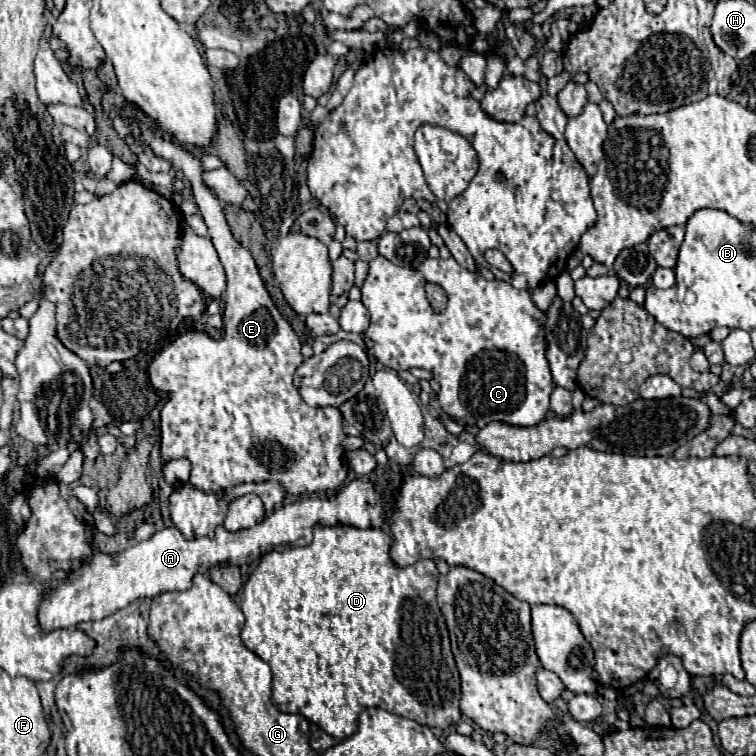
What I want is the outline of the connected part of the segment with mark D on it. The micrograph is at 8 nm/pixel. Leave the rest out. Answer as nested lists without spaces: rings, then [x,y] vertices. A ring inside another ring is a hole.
[[[317,524],[317,526],[313,526],[313,542],[309,546],[287,548],[281,552],[267,552],[243,586],[241,610],[245,614],[245,628],[241,630],[241,640],[251,652],[255,652],[261,660],[265,660],[271,666],[271,672],[273,672],[271,700],[273,700],[275,708],[281,712],[287,712],[287,714],[305,716],[309,722],[323,728],[329,736],[333,736],[333,706],[341,714],[347,712],[347,708],[357,712],[357,722],[349,722],[349,726],[347,726],[353,730],[357,730],[361,712],[365,708],[383,708],[387,712],[415,720],[421,726],[429,726],[429,728],[439,726],[445,730],[449,724],[461,722],[461,710],[459,710],[461,680],[459,680],[459,672],[457,672],[457,666],[455,666],[455,660],[453,660],[453,654],[449,648],[449,640],[445,634],[447,632],[445,620],[443,620],[437,600],[435,600],[435,590],[437,590],[437,580],[439,580],[435,562],[419,560],[409,568],[397,568],[397,566],[393,566],[393,562],[389,558],[389,548],[383,548],[383,544],[391,544],[391,536],[387,532],[383,532],[381,528],[361,530],[361,528],[347,526],[347,524],[335,524],[335,526]]]

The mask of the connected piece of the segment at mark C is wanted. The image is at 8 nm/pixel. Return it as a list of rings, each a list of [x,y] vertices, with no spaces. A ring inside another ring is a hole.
[[[377,256],[369,262],[369,274],[367,274],[367,280],[365,284],[361,286],[361,302],[367,306],[369,314],[371,314],[371,324],[369,328],[365,330],[365,346],[367,346],[367,352],[373,354],[383,366],[391,368],[391,370],[409,370],[409,368],[425,368],[433,374],[433,378],[441,384],[441,390],[439,390],[439,404],[441,404],[441,410],[451,418],[455,420],[457,424],[461,426],[477,426],[477,428],[485,428],[487,424],[491,422],[505,422],[505,424],[511,424],[511,426],[521,426],[521,428],[531,428],[531,426],[537,426],[541,420],[545,420],[547,412],[549,412],[549,396],[555,388],[553,380],[551,380],[551,372],[549,372],[549,362],[545,358],[545,314],[537,308],[537,304],[533,302],[531,294],[527,290],[517,290],[513,288],[511,284],[507,282],[499,282],[499,280],[493,280],[493,282],[487,282],[483,280],[477,272],[471,272],[463,266],[459,266],[453,258],[427,258],[419,268],[399,268],[395,266],[393,262],[389,262],[387,258],[383,256]],[[425,284],[439,284],[445,294],[447,294],[447,306],[443,312],[435,312],[431,308],[431,304],[427,302],[427,296],[425,296]]]

